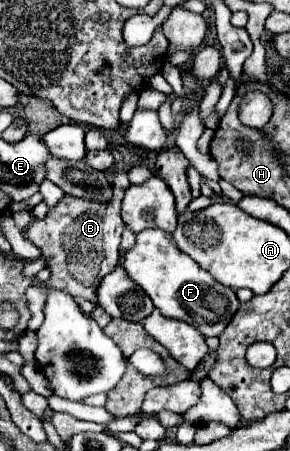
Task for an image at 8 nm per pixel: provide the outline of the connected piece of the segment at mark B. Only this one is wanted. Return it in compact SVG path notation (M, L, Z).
M118 165L118 171L114 175L114 197L110 205L98 205L90 201L82 201L76 197L64 197L54 209L48 211L48 215L42 221L34 221L26 235L28 239L40 247L42 255L48 259L48 267L52 269L50 281L46 281L40 289L28 289L28 307L32 313L32 319L28 323L28 329L36 331L40 327L42 309L46 303L46 289L60 289L72 297L84 297L92 303L96 303L96 289L104 275L114 271L118 259L120 259L120 237L124 231L124 221L120 219L120 203L124 197L124 191L130 187L128 171L124 165Z

